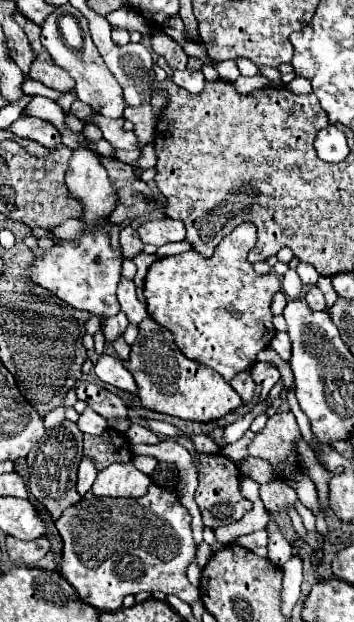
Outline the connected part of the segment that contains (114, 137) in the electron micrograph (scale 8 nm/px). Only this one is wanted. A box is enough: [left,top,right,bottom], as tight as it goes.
[98,118,142,150]

